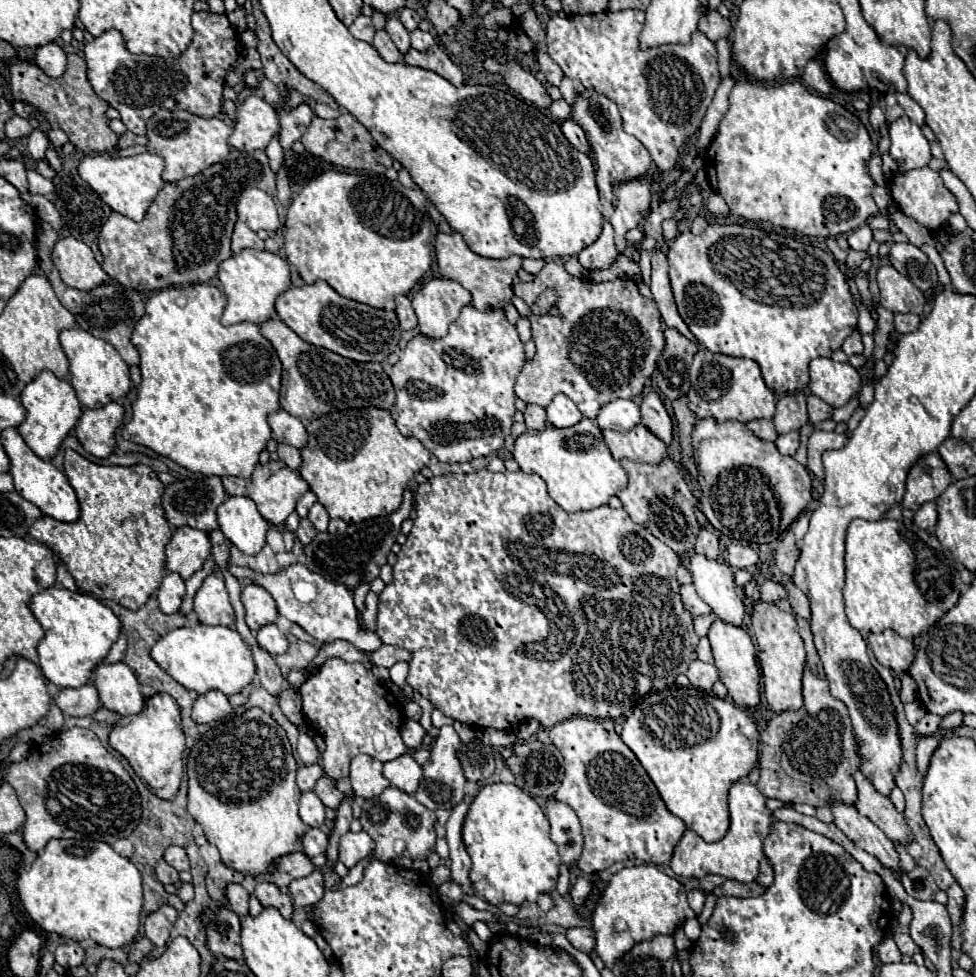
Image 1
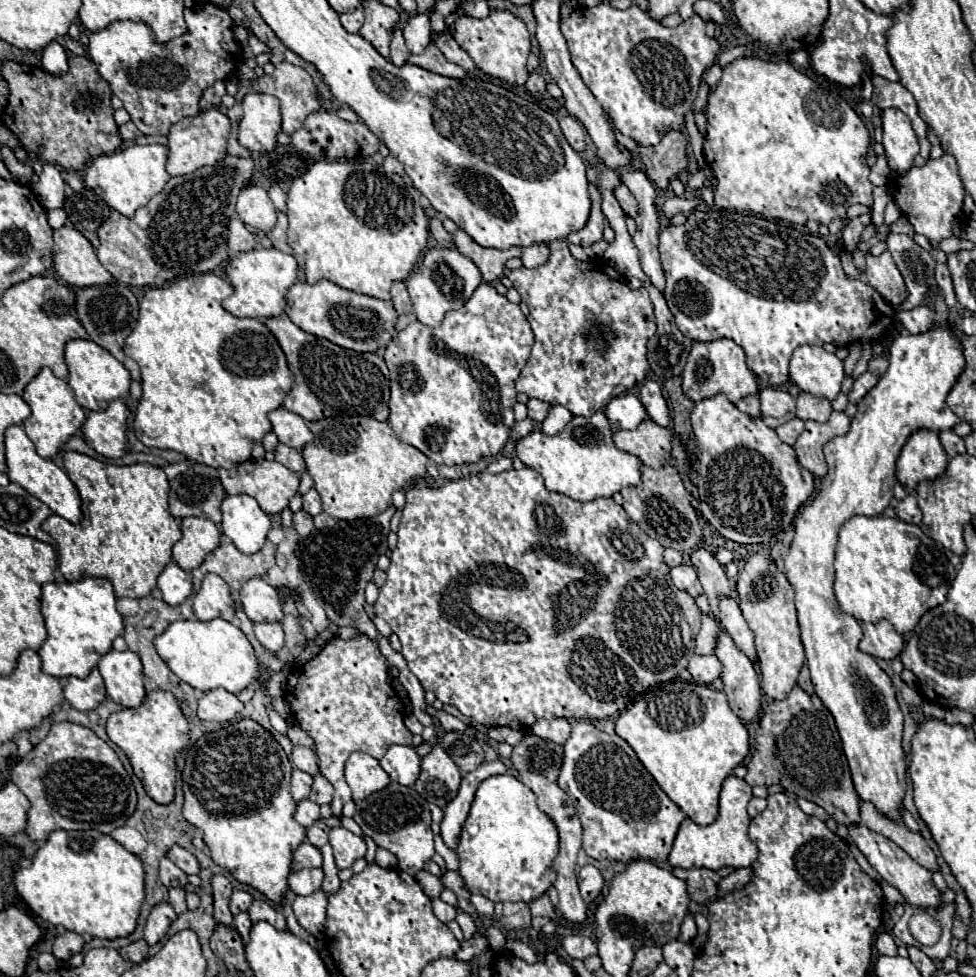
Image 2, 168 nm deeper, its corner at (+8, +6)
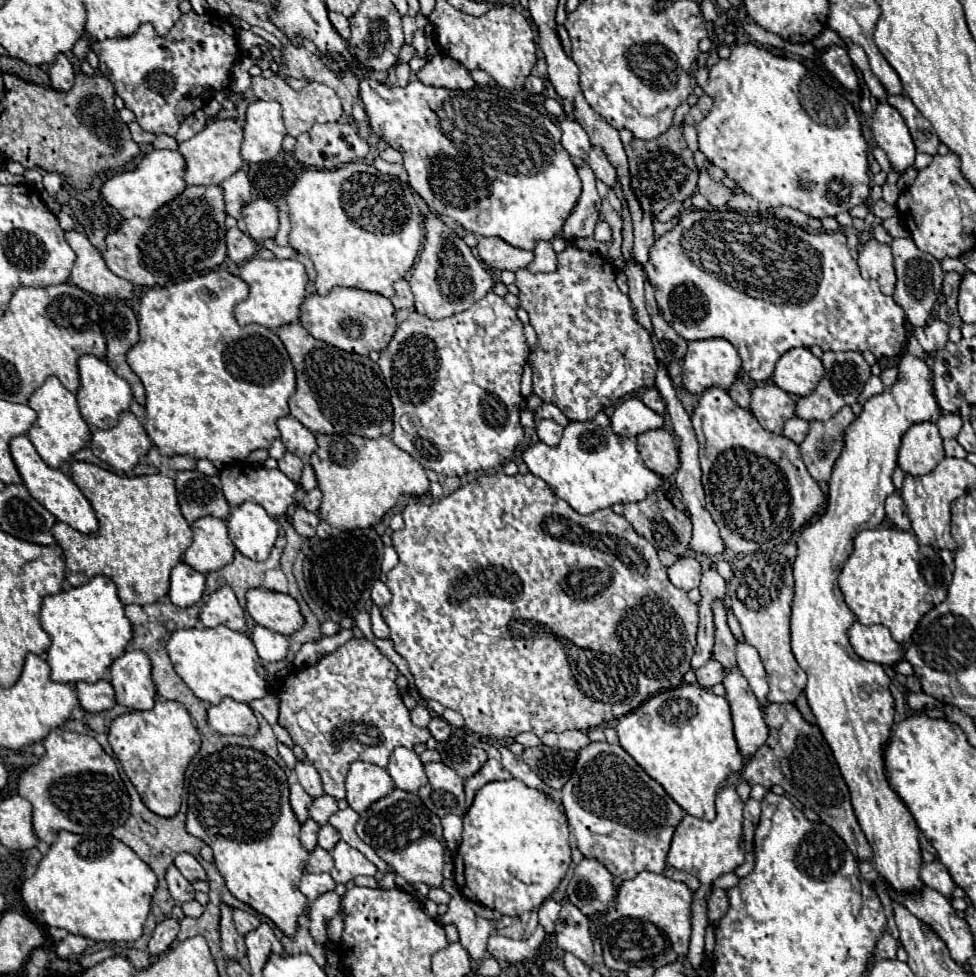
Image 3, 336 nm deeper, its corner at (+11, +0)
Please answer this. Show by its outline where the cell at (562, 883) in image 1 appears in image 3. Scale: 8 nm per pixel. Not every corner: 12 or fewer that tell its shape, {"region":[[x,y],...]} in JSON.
{"region":[[539,925],[529,941],[491,935],[487,951],[497,961],[533,959],[545,939]]}

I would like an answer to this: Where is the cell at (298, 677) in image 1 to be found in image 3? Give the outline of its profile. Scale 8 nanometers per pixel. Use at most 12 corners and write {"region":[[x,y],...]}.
{"region":[[179,471],[175,487],[189,523],[229,509],[217,475]]}

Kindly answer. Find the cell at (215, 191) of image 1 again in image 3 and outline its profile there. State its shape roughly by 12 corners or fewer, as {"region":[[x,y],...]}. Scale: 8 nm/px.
{"region":[[221,185],[185,187],[105,237],[133,285],[193,279],[225,259]]}

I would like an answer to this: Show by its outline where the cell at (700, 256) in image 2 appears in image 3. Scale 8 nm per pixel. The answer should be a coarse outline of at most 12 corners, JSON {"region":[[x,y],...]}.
{"region":[[689,211],[645,275],[743,371],[899,355],[903,309],[841,231]]}

